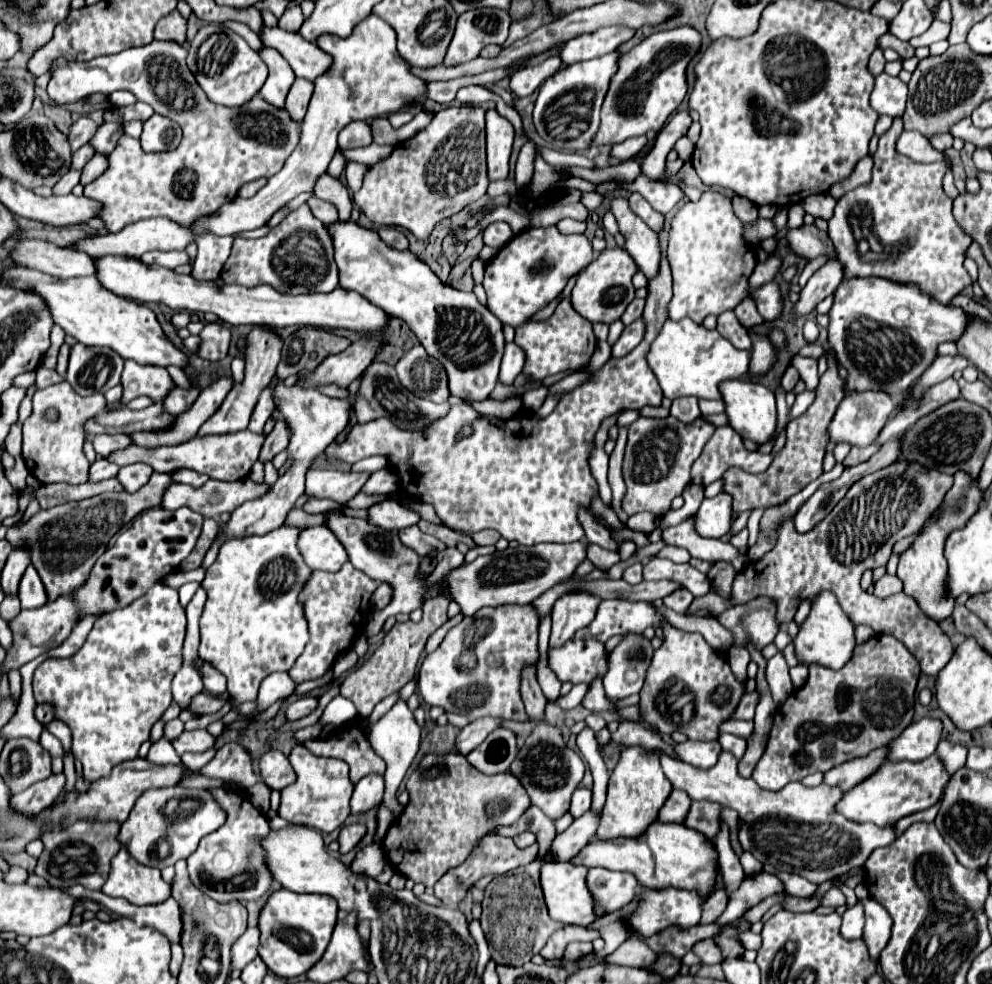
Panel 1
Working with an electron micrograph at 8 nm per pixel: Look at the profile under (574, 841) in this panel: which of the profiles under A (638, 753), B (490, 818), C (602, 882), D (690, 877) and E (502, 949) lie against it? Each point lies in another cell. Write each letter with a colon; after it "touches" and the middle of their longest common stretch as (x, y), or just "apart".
A: touches (598, 824)
B: apart
C: apart
D: touches (580, 849)
E: touches (552, 843)

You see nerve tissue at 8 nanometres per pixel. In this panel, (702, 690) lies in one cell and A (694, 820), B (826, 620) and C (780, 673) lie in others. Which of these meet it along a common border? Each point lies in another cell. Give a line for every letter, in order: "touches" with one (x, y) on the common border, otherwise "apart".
A: apart
B: apart
C: apart

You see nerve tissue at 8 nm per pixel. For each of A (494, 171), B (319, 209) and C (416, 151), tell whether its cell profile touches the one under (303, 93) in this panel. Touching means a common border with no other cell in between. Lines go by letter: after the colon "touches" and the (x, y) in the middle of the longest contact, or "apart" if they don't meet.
A: apart
B: apart
C: apart

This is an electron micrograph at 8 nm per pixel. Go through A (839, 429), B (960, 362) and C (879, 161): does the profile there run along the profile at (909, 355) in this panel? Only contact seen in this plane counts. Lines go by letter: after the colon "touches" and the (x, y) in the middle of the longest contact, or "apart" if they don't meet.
A: touches (875, 389)
B: touches (926, 369)
C: touches (900, 284)

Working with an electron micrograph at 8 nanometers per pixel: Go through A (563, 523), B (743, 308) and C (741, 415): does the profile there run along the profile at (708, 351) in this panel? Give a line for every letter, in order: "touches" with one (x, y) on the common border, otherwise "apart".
A: touches (647, 362)
B: apart
C: touches (727, 380)

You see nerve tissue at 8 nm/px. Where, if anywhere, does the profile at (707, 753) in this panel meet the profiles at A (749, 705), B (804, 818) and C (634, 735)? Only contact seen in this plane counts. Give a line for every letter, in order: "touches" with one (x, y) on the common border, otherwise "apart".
A: apart
B: touches (700, 767)
C: touches (671, 746)

